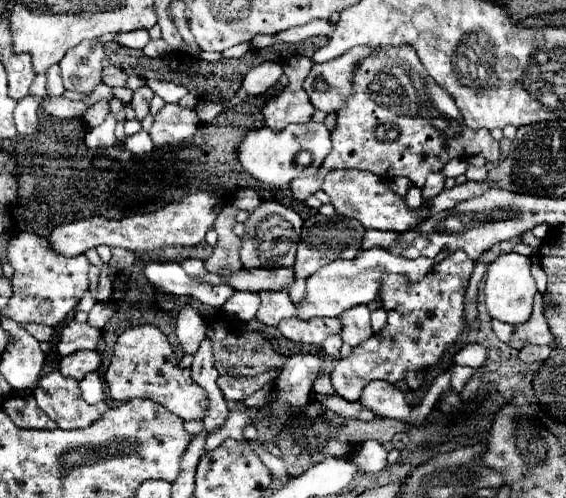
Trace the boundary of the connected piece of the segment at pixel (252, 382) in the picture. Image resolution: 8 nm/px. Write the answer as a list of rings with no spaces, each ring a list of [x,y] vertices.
[[[265,372],[265,374],[257,374],[257,376],[229,376],[223,374],[217,378],[217,386],[221,388],[223,396],[227,400],[243,400],[251,394],[255,394],[257,390],[261,390],[267,382],[271,382],[279,372]]]

